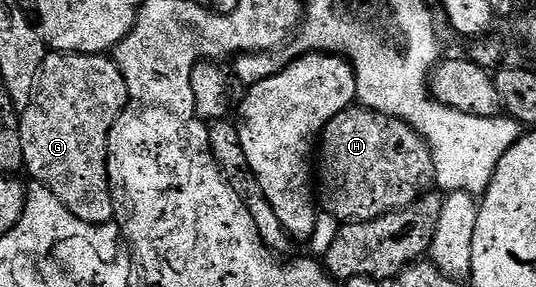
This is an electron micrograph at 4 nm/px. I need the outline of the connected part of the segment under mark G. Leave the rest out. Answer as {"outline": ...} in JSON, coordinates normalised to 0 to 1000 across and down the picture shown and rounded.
{"outline":[[[90,181],[75,230],[56,362],[43,373],[37,397],[45,592],[60,603],[62,638],[93,655],[129,739],[160,780],[192,787],[211,770],[209,659],[201,638],[201,477],[237,359],[235,279],[207,199]]]}

